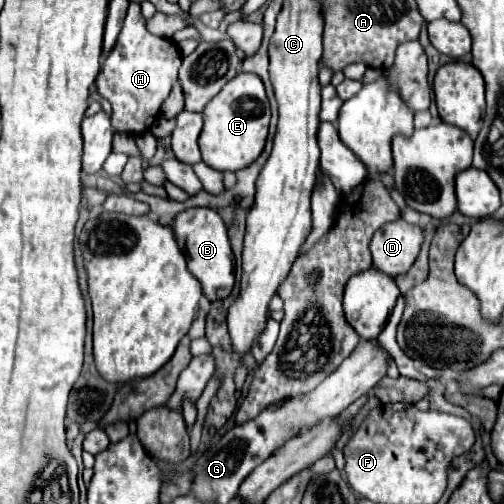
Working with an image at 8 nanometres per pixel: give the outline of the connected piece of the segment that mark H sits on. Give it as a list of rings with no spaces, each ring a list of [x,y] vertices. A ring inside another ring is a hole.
[[[130,2],[116,46],[96,76],[96,92],[112,104],[112,126],[116,132],[142,134],[154,124],[162,102],[178,80],[180,64],[182,56],[176,42],[150,34],[146,30],[146,18],[140,12],[140,4]]]

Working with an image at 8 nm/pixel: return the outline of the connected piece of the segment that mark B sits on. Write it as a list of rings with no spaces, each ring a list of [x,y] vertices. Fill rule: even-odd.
[[[188,208],[176,214],[176,218],[168,224],[176,236],[180,250],[186,256],[188,270],[202,284],[202,294],[214,302],[230,296],[234,288],[234,256],[230,248],[230,238],[224,220],[212,208]]]

